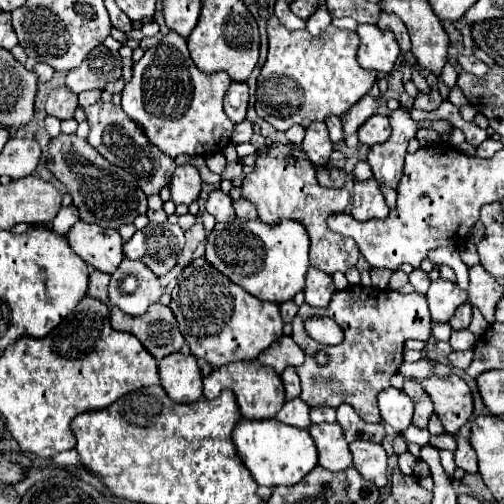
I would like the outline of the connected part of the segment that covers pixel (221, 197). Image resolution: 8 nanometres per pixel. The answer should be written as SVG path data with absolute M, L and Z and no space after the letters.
M214 189L206 201L206 211L210 215L214 215L214 219L218 223L226 223L234 217L234 209L232 209L232 199L222 193L220 189Z

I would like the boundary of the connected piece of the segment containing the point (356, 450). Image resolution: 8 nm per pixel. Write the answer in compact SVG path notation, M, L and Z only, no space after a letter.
M354 441L350 443L350 451L354 457L354 469L378 489L388 483L386 475L386 451L378 443L370 441Z

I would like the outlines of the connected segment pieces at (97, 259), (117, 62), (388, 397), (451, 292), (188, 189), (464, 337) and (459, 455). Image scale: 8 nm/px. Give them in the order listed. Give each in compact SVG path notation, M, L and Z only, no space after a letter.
M78 221L66 233L72 251L86 261L86 265L102 271L114 273L124 259L122 239L114 229L100 229L100 225L88 225Z
M98 45L88 53L80 67L68 71L66 87L74 93L82 93L86 89L104 89L108 81L116 81L122 77L122 59L120 53Z
M394 387L384 389L378 395L378 407L380 417L384 423L388 423L396 433L402 433L412 423L412 401L410 397Z
M438 279L430 285L428 293L428 307L430 307L430 317L434 323L448 323L454 311L468 301L468 295L462 289L456 289L456 283Z
M180 165L180 167L176 167L172 181L170 181L172 201L176 205L180 205L180 203L190 205L192 201L198 199L200 187L202 187L202 179L198 175L198 169L192 165Z
M464 329L464 331L460 331L460 333L452 331L450 347L452 347L454 351L466 351L466 349L472 349L474 343L476 343L476 337L474 337L468 329Z
M458 439L458 451L454 453L454 459L456 459L456 465L458 465L460 469L464 469L466 473L470 473L470 475L476 475L476 473L478 473L476 453L474 453L470 441Z

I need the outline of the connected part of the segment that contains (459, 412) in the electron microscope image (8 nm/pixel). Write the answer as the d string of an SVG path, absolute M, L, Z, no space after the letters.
M430 375L420 379L422 389L434 401L434 413L442 421L448 435L460 431L460 427L472 417L472 393L466 381L458 375L438 377Z

